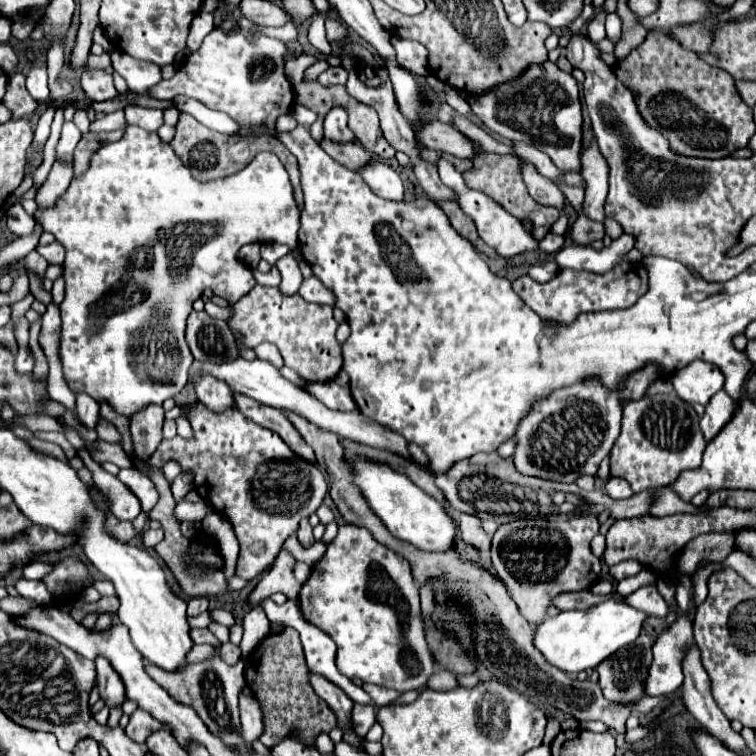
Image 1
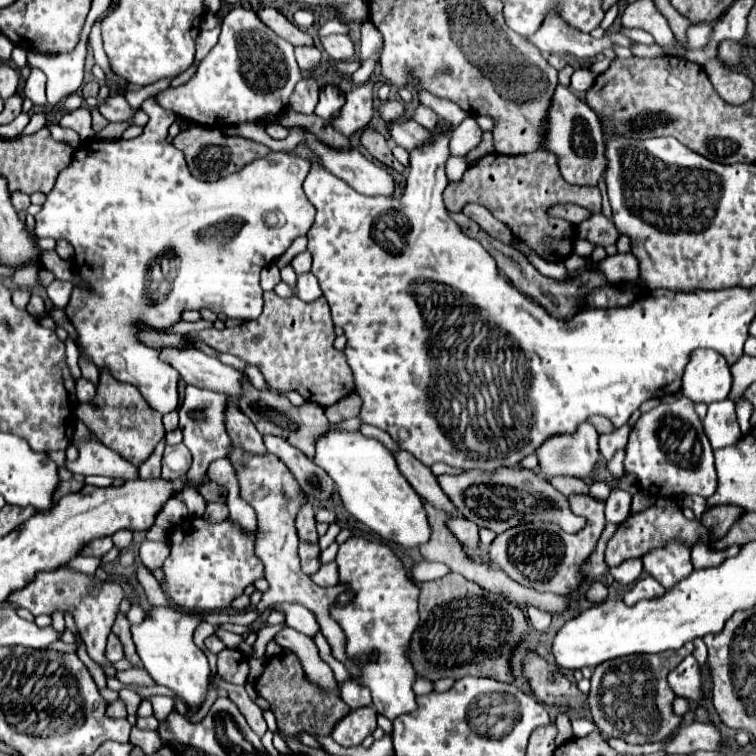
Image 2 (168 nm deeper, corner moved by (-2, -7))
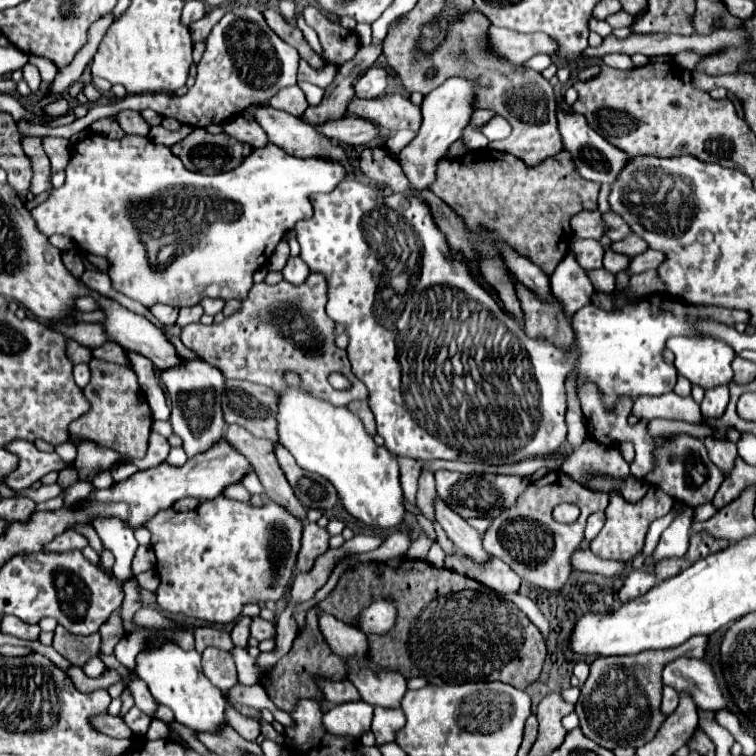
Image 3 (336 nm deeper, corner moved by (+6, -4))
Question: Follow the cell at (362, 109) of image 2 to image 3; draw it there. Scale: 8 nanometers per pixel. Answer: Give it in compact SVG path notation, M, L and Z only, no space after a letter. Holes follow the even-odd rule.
M370 67L354 85L358 99L372 99L378 97L386 89L388 71L384 67Z

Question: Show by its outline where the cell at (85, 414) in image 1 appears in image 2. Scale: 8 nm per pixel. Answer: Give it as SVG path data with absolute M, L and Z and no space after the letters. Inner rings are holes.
M80 378L76 384L76 396L80 402L90 402L96 396L96 386L90 380Z

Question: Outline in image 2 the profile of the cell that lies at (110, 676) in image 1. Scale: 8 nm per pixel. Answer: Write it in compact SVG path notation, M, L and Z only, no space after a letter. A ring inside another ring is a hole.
M60 566L56 570L46 570L46 572L38 572L34 576L34 580L30 584L26 584L24 588L12 592L6 600L14 606L20 606L20 608L26 608L30 610L34 616L40 616L40 614L48 614L52 616L54 610L60 610L62 614L72 614L78 630L80 630L80 636L88 648L88 656L102 664L104 666L104 672L114 676L116 670L114 666L104 658L104 648L106 648L106 638L112 630L112 624L116 620L116 614L118 614L118 608L120 608L120 602L124 598L124 590L120 584L116 582L102 582L98 580L96 576L86 576L86 574L80 574L76 570L72 570L70 566Z

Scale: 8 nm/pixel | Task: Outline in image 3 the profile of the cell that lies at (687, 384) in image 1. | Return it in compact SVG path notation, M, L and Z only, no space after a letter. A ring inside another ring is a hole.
M672 337L668 349L674 353L674 365L682 377L702 389L714 389L732 381L732 359L736 353L712 337L688 339Z

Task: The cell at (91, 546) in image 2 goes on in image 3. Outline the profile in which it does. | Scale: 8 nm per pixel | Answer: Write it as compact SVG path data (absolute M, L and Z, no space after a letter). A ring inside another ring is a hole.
M68 529L64 531L62 535L54 537L46 547L44 551L54 551L54 553L68 553L68 551L76 551L76 549L84 549L88 545L88 539L74 531L74 529Z

